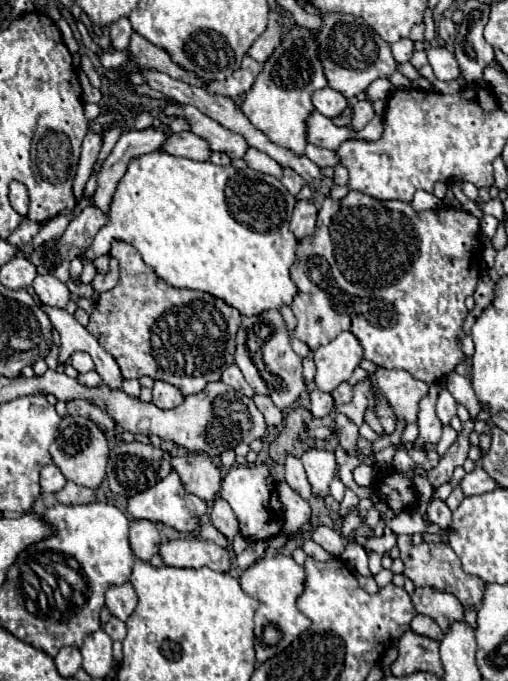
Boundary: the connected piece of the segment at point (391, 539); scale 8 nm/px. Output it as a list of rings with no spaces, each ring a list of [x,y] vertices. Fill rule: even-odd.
[[[383,535],[382,537],[358,537],[358,543],[364,549],[372,549],[372,551],[383,555],[386,551],[390,551],[397,543],[397,535]]]

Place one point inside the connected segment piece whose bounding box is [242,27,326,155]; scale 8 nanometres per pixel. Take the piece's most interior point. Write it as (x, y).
(279, 102)

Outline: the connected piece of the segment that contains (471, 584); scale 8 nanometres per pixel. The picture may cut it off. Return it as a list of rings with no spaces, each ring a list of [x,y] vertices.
[[[398,535],[398,549],[400,549],[400,559],[404,561],[404,575],[416,587],[432,587],[436,591],[452,593],[454,597],[458,597],[458,601],[464,607],[470,607],[474,611],[478,611],[482,607],[486,583],[480,577],[468,575],[462,569],[462,563],[456,557],[456,553],[452,551],[450,543],[446,543],[446,541],[438,541],[438,543],[422,541],[420,545],[414,545],[412,543],[412,535]]]

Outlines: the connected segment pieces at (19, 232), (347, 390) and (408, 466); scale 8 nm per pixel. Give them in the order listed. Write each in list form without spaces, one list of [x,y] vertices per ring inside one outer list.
[[[24,217],[24,221],[22,221],[22,225],[6,239],[8,243],[12,243],[12,245],[16,245],[16,247],[20,247],[20,245],[24,245],[24,243],[28,243],[36,233],[38,233],[38,229],[40,229],[40,225],[36,223],[36,221],[32,221],[32,219],[28,219],[28,217]]]
[[[342,383],[338,385],[334,391],[332,391],[332,397],[336,401],[336,405],[342,405],[342,403],[350,403],[352,401],[352,385],[350,383]]]
[[[396,451],[396,455],[394,455],[394,467],[398,469],[398,471],[406,471],[406,473],[414,473],[414,469],[416,469],[416,463],[406,455],[406,451]]]

